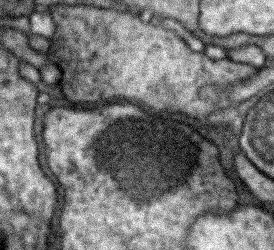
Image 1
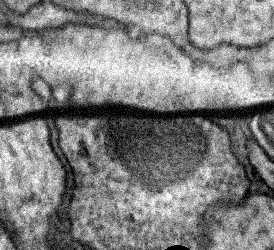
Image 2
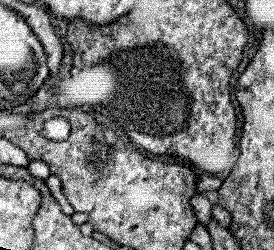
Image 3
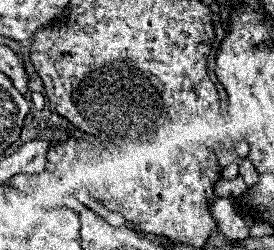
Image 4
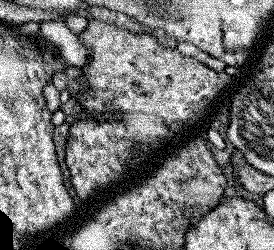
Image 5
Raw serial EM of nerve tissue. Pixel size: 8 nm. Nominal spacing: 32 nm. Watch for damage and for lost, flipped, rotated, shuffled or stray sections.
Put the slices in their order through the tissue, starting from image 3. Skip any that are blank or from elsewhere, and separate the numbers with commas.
3, 1, 2, 4, 5

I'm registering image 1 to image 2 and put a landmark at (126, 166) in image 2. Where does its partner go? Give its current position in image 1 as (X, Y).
(115, 176)

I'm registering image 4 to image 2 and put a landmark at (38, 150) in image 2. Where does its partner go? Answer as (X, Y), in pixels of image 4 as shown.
(240, 88)

